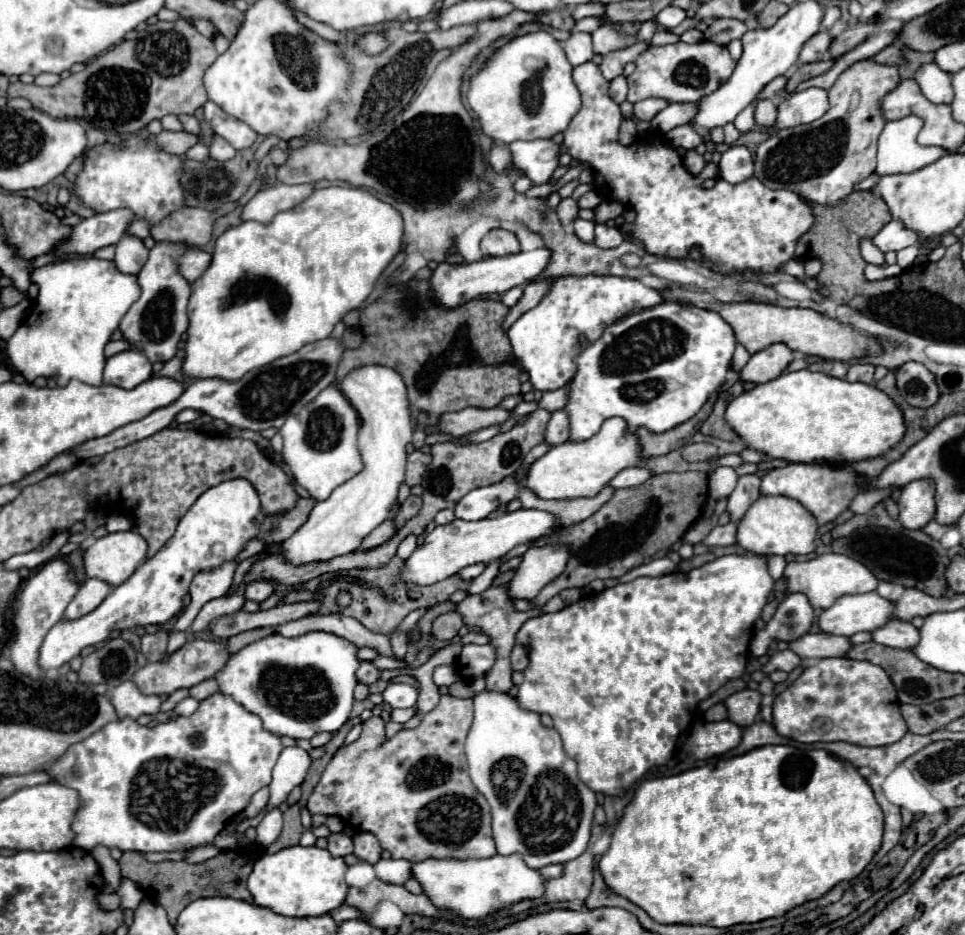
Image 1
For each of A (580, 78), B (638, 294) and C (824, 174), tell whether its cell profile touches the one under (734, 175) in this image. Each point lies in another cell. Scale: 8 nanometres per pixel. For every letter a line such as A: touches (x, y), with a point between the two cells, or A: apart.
A: touches (729, 181)
B: apart
C: touches (753, 166)

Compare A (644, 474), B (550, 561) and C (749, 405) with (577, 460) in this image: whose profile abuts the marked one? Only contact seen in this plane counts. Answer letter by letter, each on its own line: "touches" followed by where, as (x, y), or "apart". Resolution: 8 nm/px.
A: touches (623, 469)
B: apart
C: apart

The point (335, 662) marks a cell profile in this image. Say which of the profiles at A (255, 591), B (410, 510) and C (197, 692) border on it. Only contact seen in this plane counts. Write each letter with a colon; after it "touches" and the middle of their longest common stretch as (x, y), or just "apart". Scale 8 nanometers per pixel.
A: apart
B: apart
C: touches (218, 684)

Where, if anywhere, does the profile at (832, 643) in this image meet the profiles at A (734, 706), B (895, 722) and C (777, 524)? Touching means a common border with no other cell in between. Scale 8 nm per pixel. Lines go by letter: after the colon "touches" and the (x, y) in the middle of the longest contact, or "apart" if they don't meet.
A: apart
B: touches (827, 657)
C: apart

